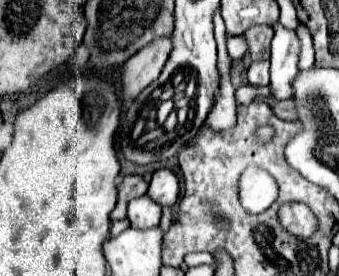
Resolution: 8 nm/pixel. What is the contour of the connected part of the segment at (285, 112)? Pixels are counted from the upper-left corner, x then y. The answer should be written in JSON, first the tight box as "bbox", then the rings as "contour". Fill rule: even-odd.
{"bbox":[271,100,295,120],"contour":[[[281,100],[281,102],[273,102],[273,106],[271,106],[271,110],[277,114],[277,118],[281,118],[281,120],[293,120],[293,114],[295,114],[295,110],[293,110],[293,104],[291,104],[293,100]]]}

